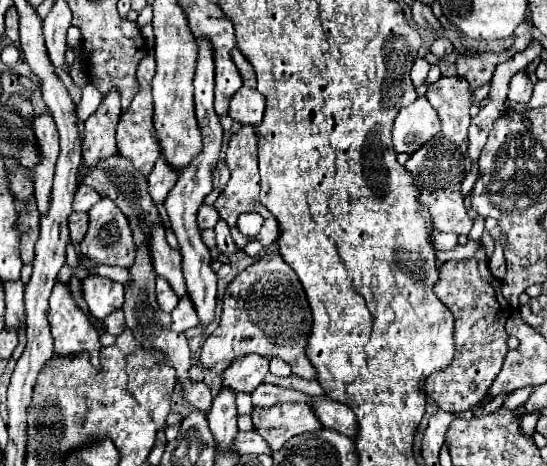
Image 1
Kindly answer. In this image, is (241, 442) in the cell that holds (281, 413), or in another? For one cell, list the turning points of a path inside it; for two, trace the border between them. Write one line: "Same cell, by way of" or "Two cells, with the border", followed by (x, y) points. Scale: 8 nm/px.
Two cells, with the border (254, 429), (256, 429), (264, 437), (264, 440), (266, 440), (266, 442), (272, 447), (273, 452)

